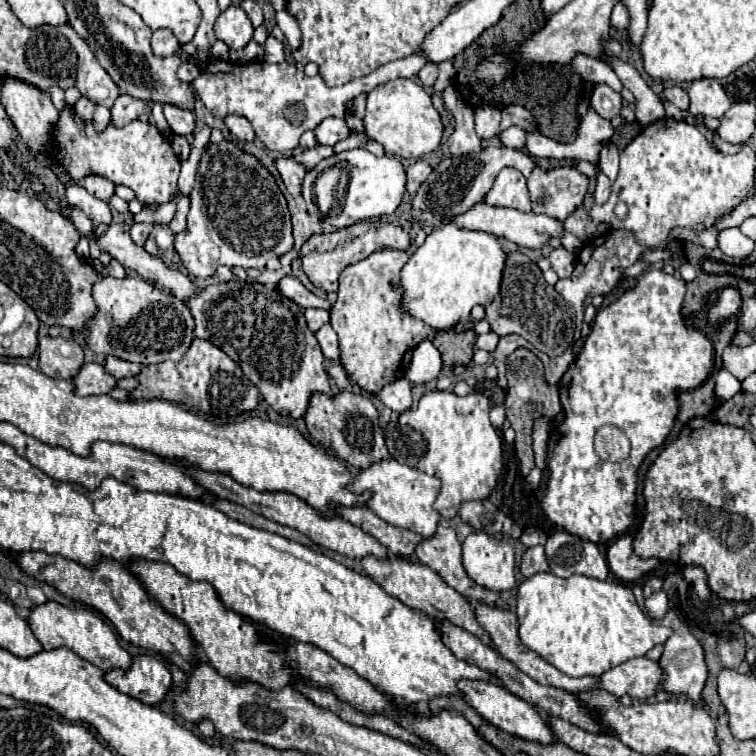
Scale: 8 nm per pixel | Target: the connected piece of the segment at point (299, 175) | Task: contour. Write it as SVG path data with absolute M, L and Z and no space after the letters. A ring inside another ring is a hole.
M293 157L277 159L277 161L275 161L275 167L277 167L277 171L279 171L279 175L281 175L287 191L289 191L293 197L297 197L297 195L301 193L299 189L301 189L301 183L303 183L303 177L305 177L307 169L305 169L299 161L295 161Z

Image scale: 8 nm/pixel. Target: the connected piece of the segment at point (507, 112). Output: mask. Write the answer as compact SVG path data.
M509 105L501 111L503 119L501 119L499 130L504 131L511 125L521 125L521 129L525 131L535 131L535 117L531 115L529 109L525 109L523 105Z

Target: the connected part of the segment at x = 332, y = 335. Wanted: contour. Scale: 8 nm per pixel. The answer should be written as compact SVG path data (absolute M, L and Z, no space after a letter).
M327 323L323 325L317 333L315 333L319 345L321 345L321 351L327 359L335 359L339 361L339 347L337 347L337 333L333 331L333 327Z

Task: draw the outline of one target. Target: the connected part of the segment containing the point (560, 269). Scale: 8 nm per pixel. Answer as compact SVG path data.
M553 249L549 255L549 261L551 261L551 269L559 275L559 279L567 279L567 277L571 277L571 273L575 269L577 257L565 249Z

